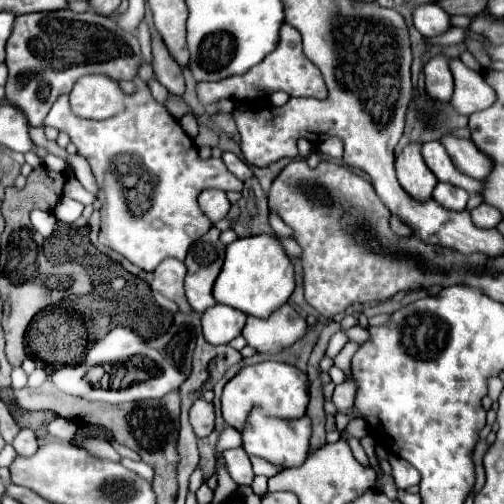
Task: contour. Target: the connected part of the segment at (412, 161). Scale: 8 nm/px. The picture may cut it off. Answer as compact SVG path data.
M409 144L395 160L395 170L397 170L397 180L401 188L415 200L425 202L425 200L431 200L433 188L437 186L439 180L425 166L419 146L421 144Z

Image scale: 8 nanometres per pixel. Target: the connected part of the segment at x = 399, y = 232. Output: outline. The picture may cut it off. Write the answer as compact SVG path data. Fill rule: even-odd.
M391 216L390 228L399 237L408 237L412 234L411 229L397 218L397 216Z

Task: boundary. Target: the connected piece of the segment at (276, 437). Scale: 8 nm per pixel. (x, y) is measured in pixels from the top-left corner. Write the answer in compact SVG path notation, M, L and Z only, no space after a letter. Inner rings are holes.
M253 408L245 426L241 428L243 448L249 456L259 456L273 464L281 464L285 468L293 468L305 462L309 452L309 436L311 436L311 420L307 416L297 420L277 420L277 418L265 416L261 408Z

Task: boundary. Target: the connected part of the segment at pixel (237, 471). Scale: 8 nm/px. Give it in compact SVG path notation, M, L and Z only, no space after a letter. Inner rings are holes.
M235 448L235 450L225 450L221 454L221 458L225 460L225 466L231 474L231 478L235 480L235 484L239 486L249 486L253 480L253 470L251 470L251 460L249 456L243 452L243 448Z

